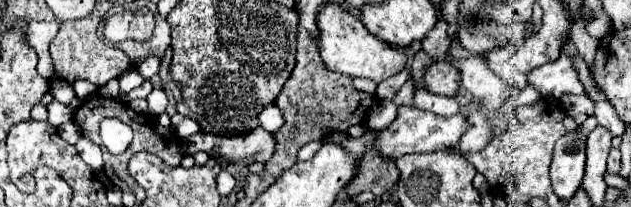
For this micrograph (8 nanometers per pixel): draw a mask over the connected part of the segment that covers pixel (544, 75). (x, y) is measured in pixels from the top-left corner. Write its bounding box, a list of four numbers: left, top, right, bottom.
[528,41,582,99]

